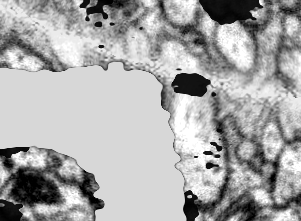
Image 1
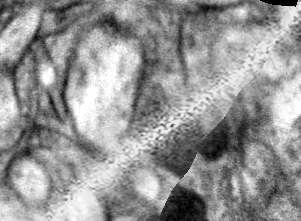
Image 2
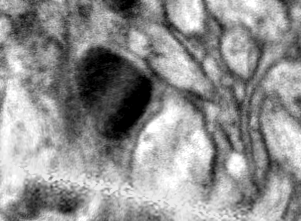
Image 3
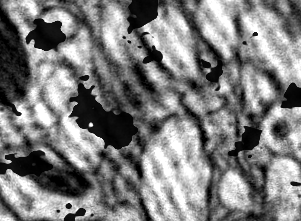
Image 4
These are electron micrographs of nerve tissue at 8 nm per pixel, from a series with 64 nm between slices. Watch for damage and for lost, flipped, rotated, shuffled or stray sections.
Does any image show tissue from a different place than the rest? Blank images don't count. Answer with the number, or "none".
none

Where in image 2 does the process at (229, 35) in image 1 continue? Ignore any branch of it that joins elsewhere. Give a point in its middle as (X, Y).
(28, 177)

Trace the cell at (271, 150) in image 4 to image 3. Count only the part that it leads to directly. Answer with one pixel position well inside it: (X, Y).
(300, 92)

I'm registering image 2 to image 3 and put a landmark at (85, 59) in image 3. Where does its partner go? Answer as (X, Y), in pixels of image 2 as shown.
(219, 146)

